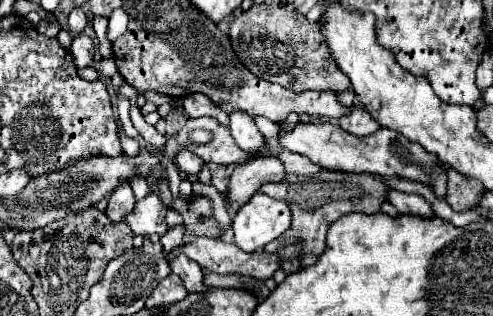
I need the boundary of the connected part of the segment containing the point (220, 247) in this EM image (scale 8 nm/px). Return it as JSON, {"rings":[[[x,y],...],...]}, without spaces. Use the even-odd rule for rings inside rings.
{"rings":[[[195,238],[193,242],[175,248],[169,254],[169,258],[185,254],[187,258],[195,260],[207,272],[215,272],[215,274],[241,274],[241,276],[251,276],[251,278],[257,278],[257,280],[267,280],[279,268],[279,260],[281,258],[295,258],[299,254],[299,250],[301,250],[299,244],[289,244],[289,246],[281,246],[277,254],[265,254],[265,252],[247,254],[247,252],[239,250],[235,244],[223,242],[221,238]]]}

